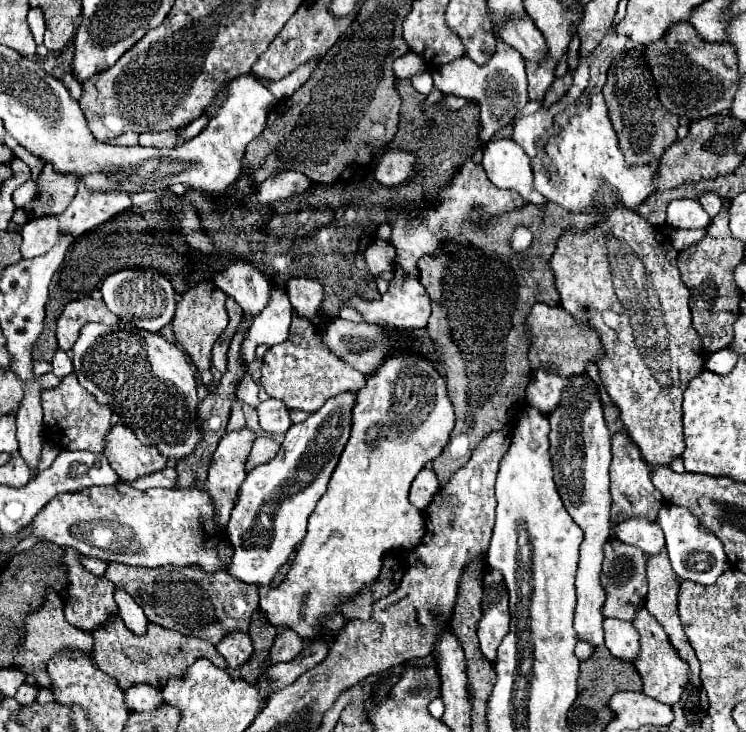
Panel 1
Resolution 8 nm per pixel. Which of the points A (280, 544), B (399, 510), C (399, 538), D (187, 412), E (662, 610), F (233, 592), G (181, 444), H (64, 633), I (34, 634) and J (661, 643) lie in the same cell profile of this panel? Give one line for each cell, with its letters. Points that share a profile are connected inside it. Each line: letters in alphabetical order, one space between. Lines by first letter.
A
B C
D G
E
F
H I
J

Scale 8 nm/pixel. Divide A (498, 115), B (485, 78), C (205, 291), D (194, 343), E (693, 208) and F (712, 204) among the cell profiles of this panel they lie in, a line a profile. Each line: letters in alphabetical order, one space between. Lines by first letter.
A B
C D
E
F

